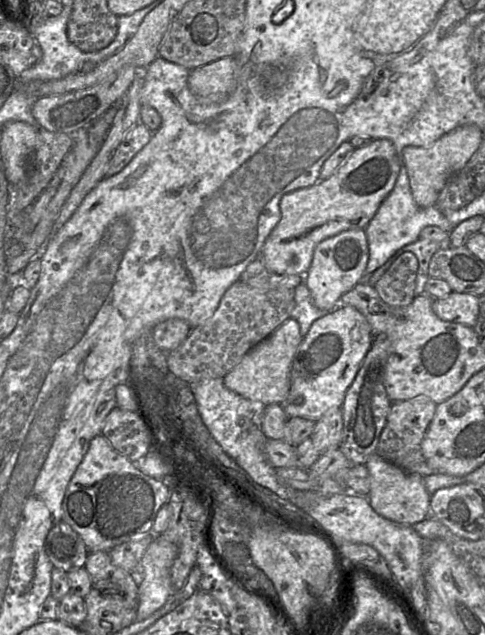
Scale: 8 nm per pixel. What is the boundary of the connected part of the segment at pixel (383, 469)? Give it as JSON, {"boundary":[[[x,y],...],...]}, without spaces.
{"boundary":[[[377,452],[364,465],[370,476],[370,492],[367,498],[371,507],[380,516],[398,524],[415,525],[430,515],[430,494],[424,485],[424,477],[407,472],[383,459]]]}

